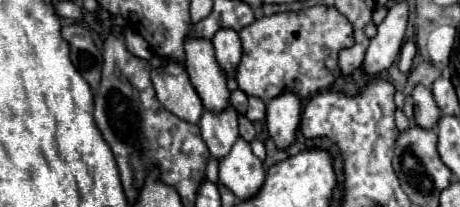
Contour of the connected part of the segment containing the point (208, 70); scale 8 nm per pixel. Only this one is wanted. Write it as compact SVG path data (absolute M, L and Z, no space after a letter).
M186 40L186 70L208 112L228 108L230 90L226 88L226 74L214 58L210 40Z

